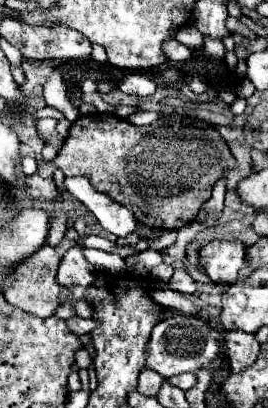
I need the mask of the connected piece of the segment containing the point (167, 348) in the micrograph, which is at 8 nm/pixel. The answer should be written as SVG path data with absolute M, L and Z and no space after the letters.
M173 315L161 321L161 325L155 325L151 339L149 339L149 357L145 367L157 371L163 377L173 377L179 373L195 373L199 369L211 369L213 363L221 361L221 343L211 337L209 325L201 321L199 317L189 315Z

